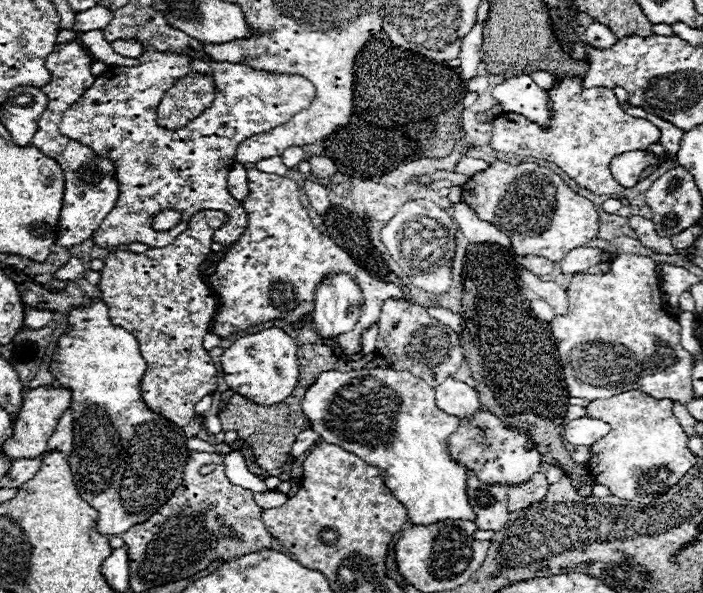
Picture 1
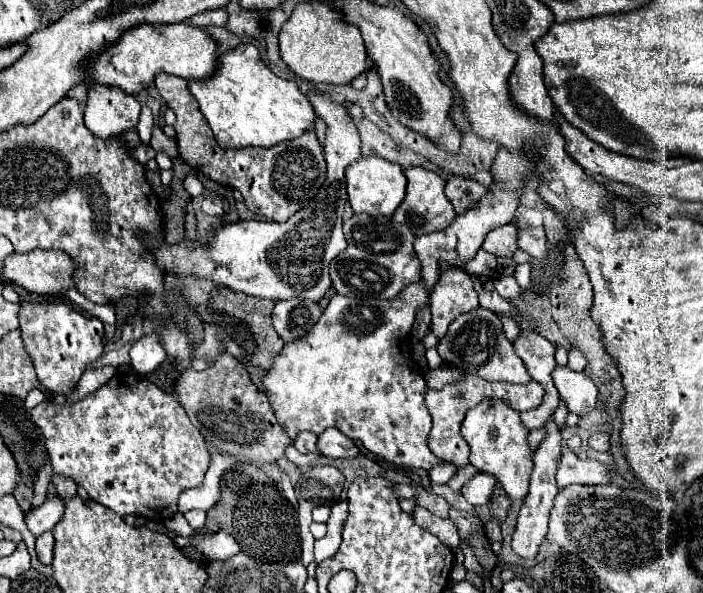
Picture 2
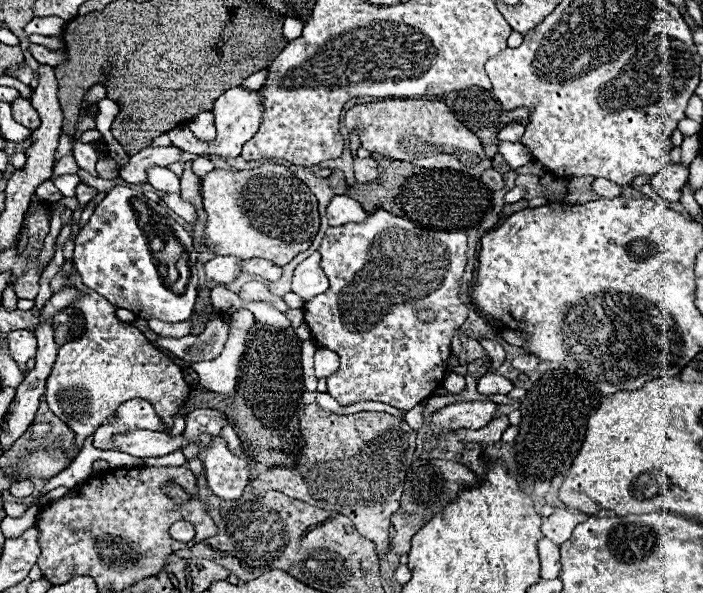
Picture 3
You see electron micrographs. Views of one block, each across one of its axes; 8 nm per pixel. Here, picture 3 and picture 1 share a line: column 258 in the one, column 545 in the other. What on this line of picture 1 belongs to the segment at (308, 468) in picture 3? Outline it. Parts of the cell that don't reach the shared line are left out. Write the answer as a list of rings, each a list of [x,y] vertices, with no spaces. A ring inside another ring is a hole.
[[[536,472],[532,476],[530,482],[520,484],[520,486],[506,486],[508,488],[508,510],[516,512],[516,510],[524,510],[526,506],[540,502],[546,496],[548,490],[548,482],[546,482],[546,474],[544,472]]]

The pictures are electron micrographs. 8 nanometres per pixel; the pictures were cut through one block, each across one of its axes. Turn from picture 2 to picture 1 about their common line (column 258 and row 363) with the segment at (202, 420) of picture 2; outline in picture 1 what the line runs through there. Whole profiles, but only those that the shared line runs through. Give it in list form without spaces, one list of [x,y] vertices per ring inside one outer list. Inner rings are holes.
[[[394,298],[386,300],[386,304],[382,306],[376,352],[378,356],[384,356],[388,360],[390,368],[408,370],[434,388],[448,376],[454,376],[464,362],[460,340],[452,328],[432,318],[424,306]]]

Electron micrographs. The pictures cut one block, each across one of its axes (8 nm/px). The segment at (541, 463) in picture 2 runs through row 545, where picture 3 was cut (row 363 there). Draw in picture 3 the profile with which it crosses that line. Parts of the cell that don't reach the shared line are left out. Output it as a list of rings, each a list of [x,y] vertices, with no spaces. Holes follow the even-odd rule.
[[[522,354],[522,356],[516,356],[512,360],[512,366],[520,372],[532,372],[540,366],[540,360],[536,356],[530,356],[530,354]]]

